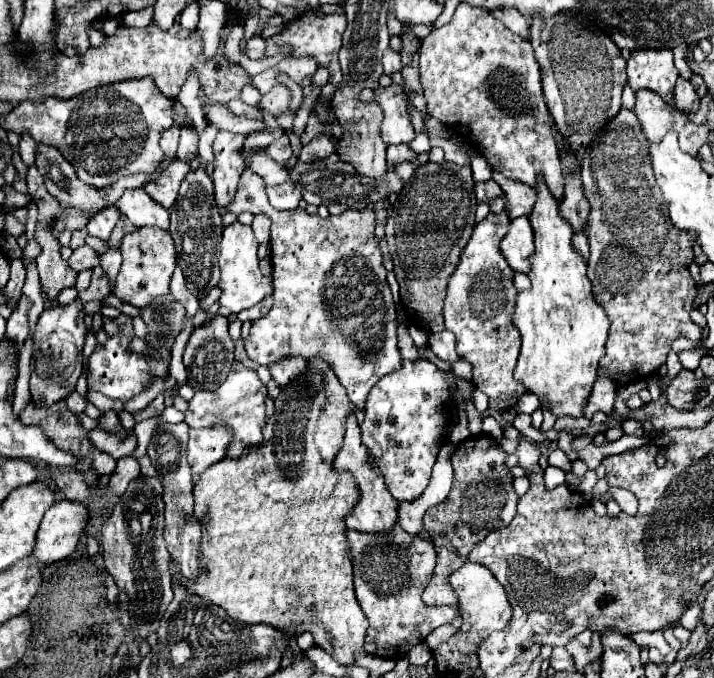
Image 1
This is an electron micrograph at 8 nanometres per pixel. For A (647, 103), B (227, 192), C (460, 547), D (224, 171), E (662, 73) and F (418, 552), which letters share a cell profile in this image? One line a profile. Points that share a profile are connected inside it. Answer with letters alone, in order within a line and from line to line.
A
B D
C
E
F

